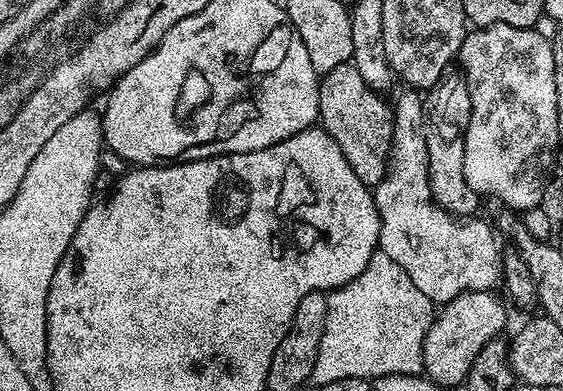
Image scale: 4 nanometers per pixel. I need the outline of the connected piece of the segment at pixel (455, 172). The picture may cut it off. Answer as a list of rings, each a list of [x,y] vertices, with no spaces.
[[[462,72],[444,73],[435,88],[426,94],[423,112],[426,114],[423,138],[429,151],[431,199],[452,215],[474,214],[471,212],[478,207],[481,197],[473,191],[473,187],[469,187],[465,179],[464,130],[461,128],[461,122],[465,123],[471,117],[471,100],[467,80],[464,79]]]

